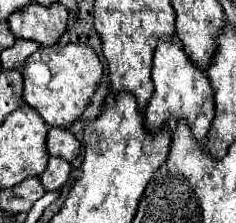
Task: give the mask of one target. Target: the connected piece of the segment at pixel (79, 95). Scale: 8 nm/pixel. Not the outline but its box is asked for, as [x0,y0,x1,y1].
[22,44,102,128]

